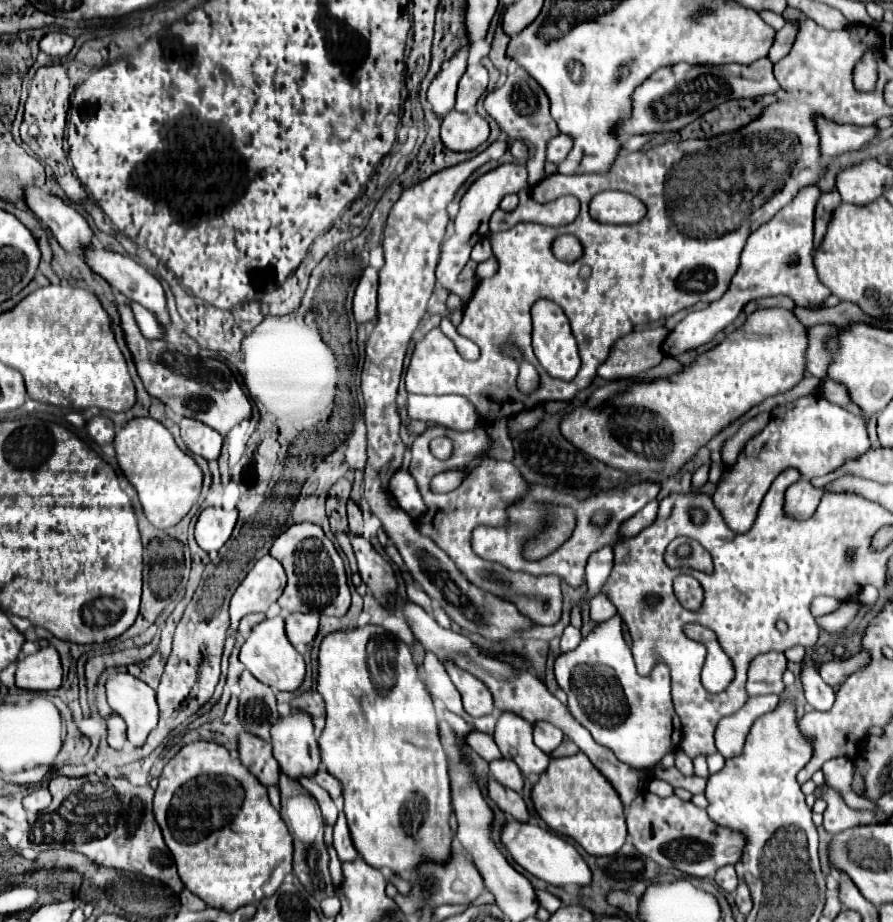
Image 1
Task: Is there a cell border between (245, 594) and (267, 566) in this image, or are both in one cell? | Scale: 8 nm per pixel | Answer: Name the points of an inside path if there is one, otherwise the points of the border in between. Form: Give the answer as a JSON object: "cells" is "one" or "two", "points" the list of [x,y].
{"cells":"one","points":[[250,598]]}

